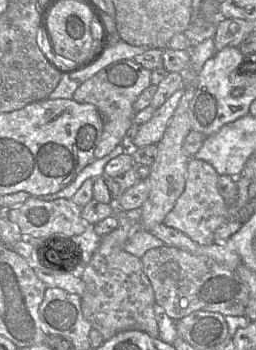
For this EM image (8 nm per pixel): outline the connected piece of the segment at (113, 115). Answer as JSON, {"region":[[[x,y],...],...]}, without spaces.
{"region":[[[120,60],[101,69],[75,91],[73,100],[77,103],[94,105],[102,118],[103,133],[94,151],[95,159],[108,155],[125,139],[133,123],[134,103],[140,94],[151,85],[150,76],[151,71],[134,60]]]}

